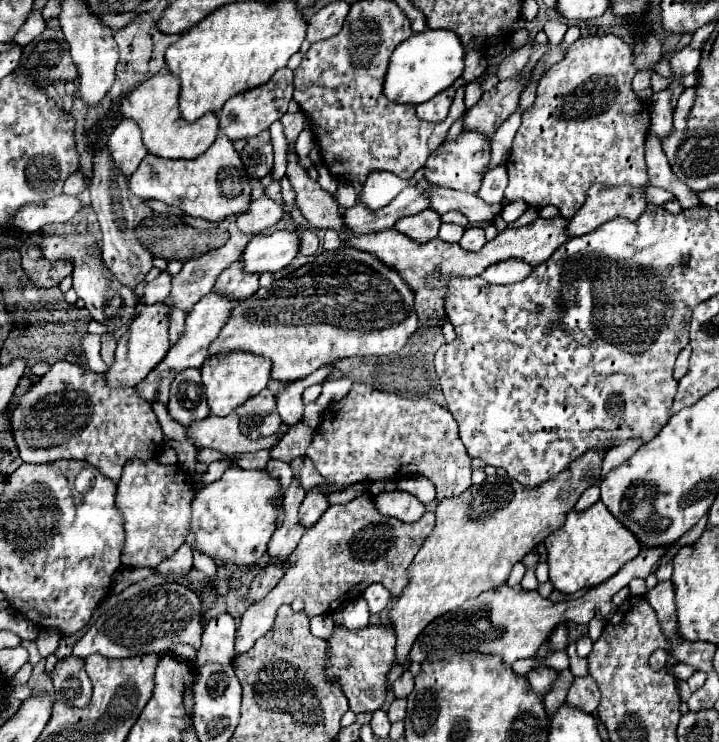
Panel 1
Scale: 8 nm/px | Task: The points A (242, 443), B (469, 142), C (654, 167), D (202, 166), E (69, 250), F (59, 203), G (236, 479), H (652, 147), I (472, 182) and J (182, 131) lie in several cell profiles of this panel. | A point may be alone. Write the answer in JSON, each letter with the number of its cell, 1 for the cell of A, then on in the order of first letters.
{"A":1,"B":2,"C":3,"D":4,"E":5,"F":6,"G":7,"H":3,"I":2,"J":8}

